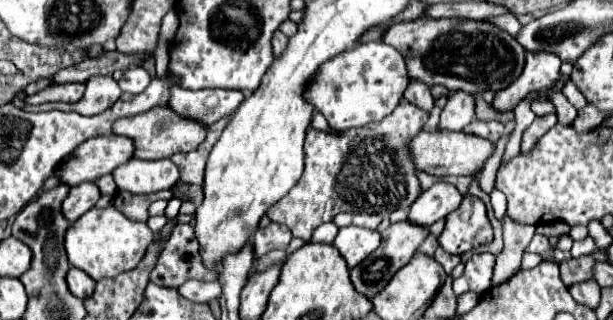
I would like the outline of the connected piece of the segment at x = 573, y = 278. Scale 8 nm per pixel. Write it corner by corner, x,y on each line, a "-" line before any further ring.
582,256
578,260
564,260
560,262
560,274
562,274
562,280
566,286
574,286
574,284
580,284
580,282
586,282
586,280
592,280
592,270
594,270
594,256

